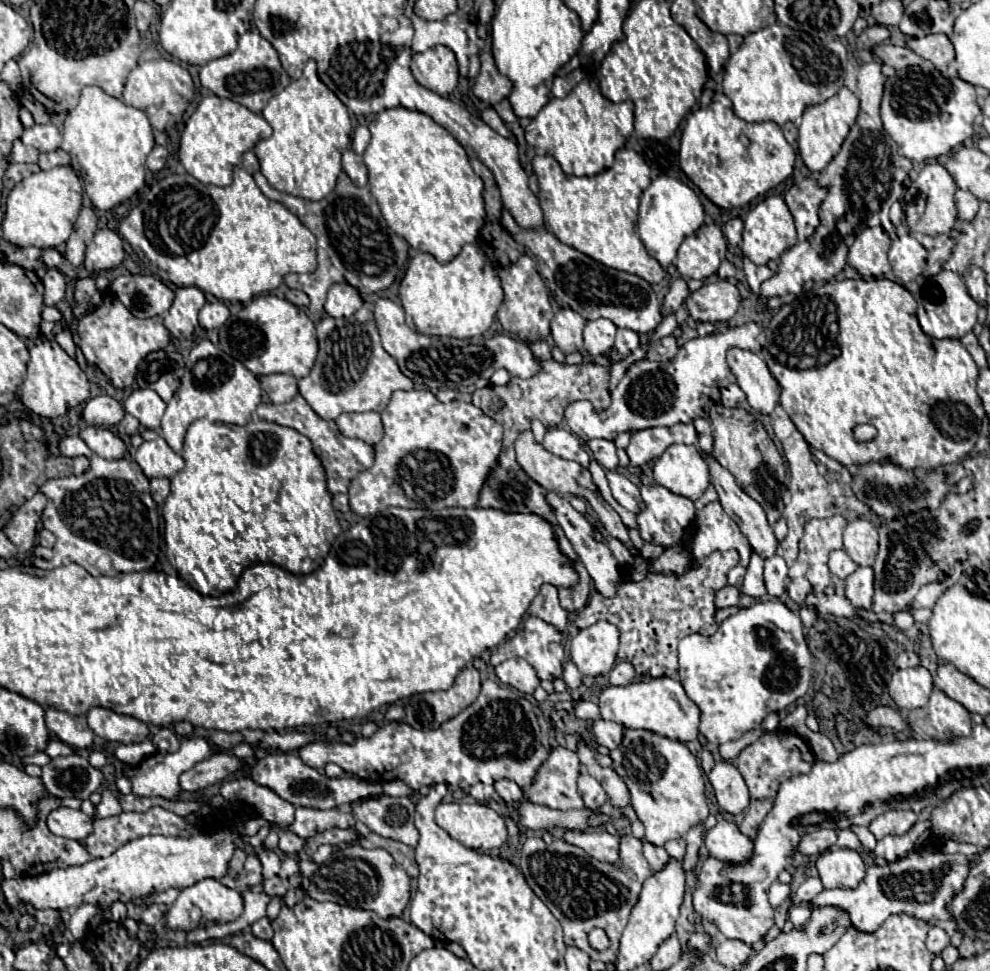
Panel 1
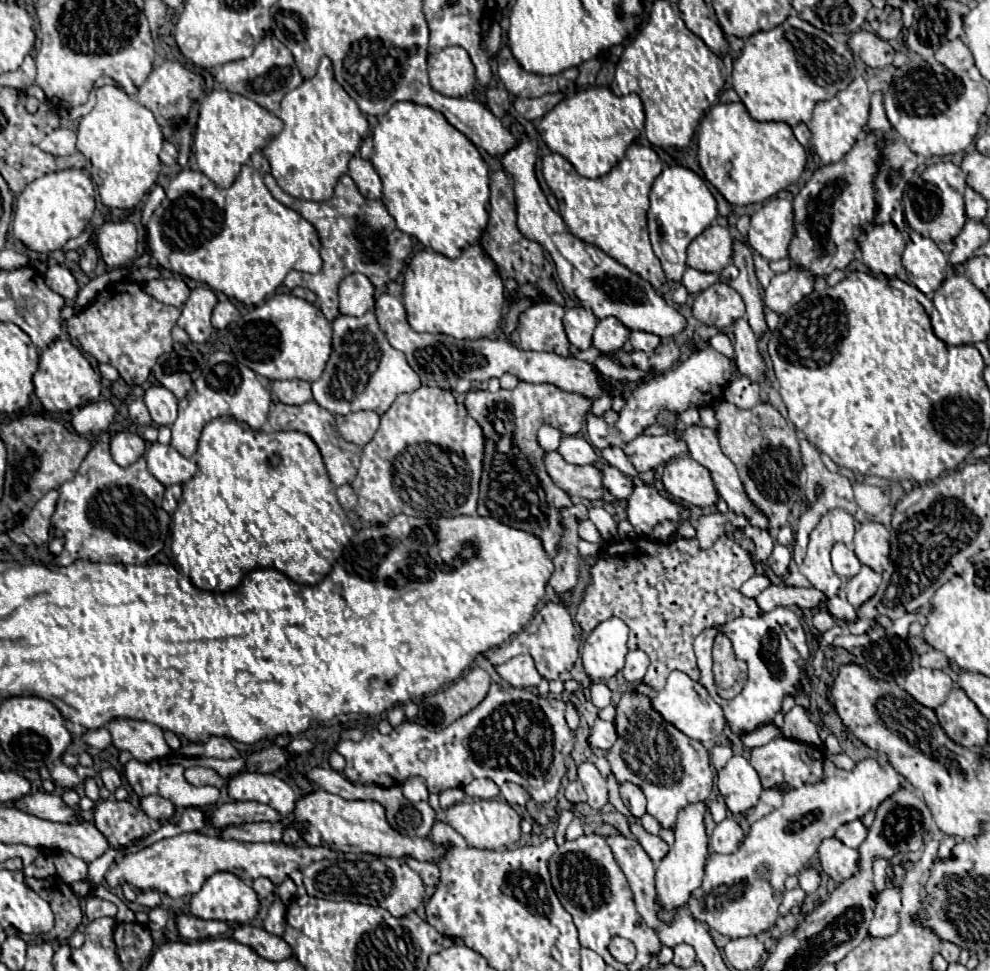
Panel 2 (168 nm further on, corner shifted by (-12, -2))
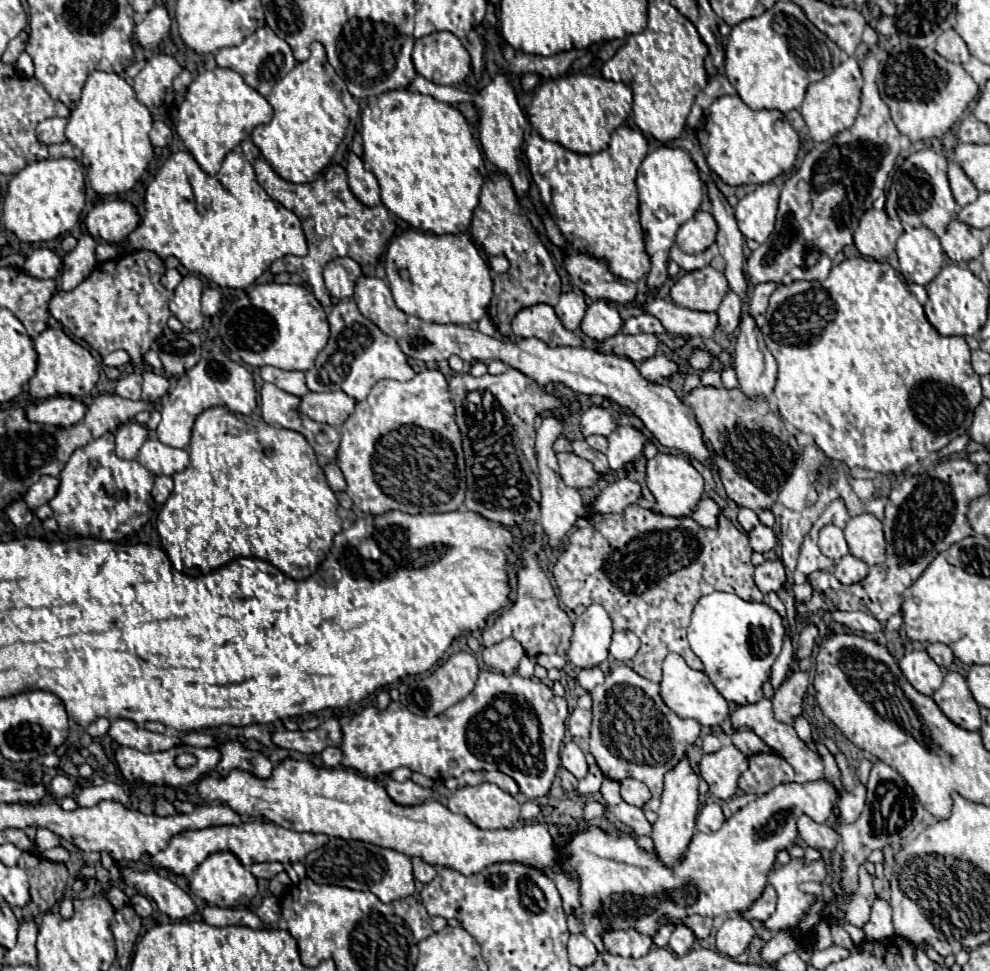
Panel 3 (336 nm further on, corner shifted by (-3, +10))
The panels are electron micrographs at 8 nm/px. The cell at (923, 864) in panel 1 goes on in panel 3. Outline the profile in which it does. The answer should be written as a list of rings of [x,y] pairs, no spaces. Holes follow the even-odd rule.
[[[877,899],[871,909],[871,919],[863,927],[867,941],[885,941],[895,935],[893,925],[891,925],[891,907],[887,901]]]

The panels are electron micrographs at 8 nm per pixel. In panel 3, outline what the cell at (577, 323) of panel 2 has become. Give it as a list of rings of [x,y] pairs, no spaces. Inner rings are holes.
[[[569,291],[569,293],[563,293],[563,295],[561,295],[559,303],[555,305],[555,313],[557,313],[557,317],[561,319],[561,323],[563,323],[565,329],[575,331],[575,329],[579,329],[579,325],[581,325],[581,321],[583,321],[585,307],[587,307],[585,297]]]

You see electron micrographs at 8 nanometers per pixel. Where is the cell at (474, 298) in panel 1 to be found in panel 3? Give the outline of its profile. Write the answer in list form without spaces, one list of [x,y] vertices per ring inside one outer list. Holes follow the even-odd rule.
[[[415,229],[403,231],[389,243],[389,249],[385,255],[385,275],[391,287],[395,305],[407,315],[419,317],[423,321],[433,321],[433,323],[455,323],[455,325],[475,323],[483,315],[487,315],[487,305],[493,295],[491,269],[487,265],[487,259],[483,259],[483,253],[473,245],[469,235],[465,233],[433,235],[433,233],[423,233]]]

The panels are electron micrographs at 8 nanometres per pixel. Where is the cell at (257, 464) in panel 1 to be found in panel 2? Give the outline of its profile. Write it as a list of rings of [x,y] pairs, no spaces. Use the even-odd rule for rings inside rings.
[[[218,417],[218,419],[212,419],[202,429],[202,437],[198,441],[198,451],[196,451],[196,465],[198,465],[198,471],[190,481],[186,481],[182,485],[182,499],[178,499],[178,509],[172,515],[172,521],[174,521],[174,527],[172,527],[172,553],[174,553],[174,559],[180,565],[182,572],[186,573],[192,579],[192,583],[202,591],[214,591],[214,593],[220,591],[220,593],[224,593],[224,591],[236,589],[250,571],[260,569],[260,567],[278,569],[280,573],[288,575],[292,581],[300,583],[300,585],[316,585],[330,573],[334,561],[342,555],[344,545],[354,535],[354,529],[350,527],[348,517],[346,517],[344,509],[338,503],[336,487],[332,485],[332,481],[328,477],[328,471],[324,467],[324,461],[322,461],[322,455],[318,451],[318,445],[306,433],[300,433],[300,431],[272,431],[272,433],[254,431],[248,425],[238,423],[234,419]]]

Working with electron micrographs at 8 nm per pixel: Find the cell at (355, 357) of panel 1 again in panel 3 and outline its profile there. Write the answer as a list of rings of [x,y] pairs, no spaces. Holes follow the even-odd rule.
[[[353,301],[333,305],[327,319],[331,325],[329,343],[319,353],[315,367],[305,373],[307,387],[311,391],[343,391],[355,401],[363,401],[379,379],[409,381],[415,377],[415,371],[409,367],[407,357],[399,349],[397,341],[385,335],[373,321],[363,317]]]

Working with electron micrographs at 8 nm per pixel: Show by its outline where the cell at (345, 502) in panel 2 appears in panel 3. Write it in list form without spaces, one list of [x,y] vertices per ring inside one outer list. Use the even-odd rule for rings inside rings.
[[[327,463],[327,465],[323,467],[323,471],[325,471],[325,477],[327,477],[329,487],[331,487],[335,493],[339,493],[339,491],[345,489],[345,477],[343,477],[341,469],[339,469],[335,463]]]

